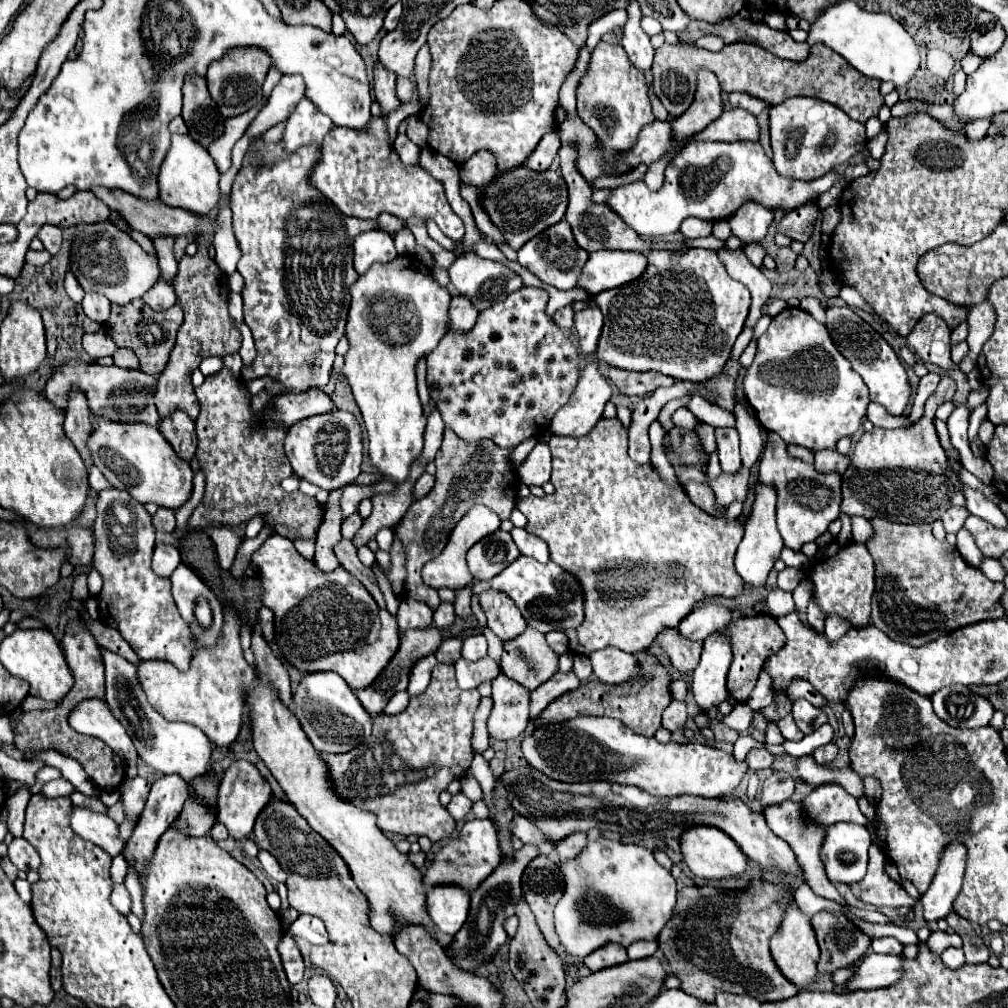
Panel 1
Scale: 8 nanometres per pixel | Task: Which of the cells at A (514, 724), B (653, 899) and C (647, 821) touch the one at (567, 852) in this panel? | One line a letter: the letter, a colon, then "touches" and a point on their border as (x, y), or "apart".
A: apart
B: touches (577, 853)
C: touches (571, 834)

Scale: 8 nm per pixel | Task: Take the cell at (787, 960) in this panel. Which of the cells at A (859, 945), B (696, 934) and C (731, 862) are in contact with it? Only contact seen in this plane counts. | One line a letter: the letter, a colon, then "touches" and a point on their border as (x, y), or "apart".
A: touches (817, 943)
B: touches (771, 953)
C: apart

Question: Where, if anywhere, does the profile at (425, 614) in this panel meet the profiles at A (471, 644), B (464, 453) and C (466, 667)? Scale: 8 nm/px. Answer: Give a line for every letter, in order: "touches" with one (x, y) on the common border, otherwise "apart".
A: apart
B: touches (421, 602)
C: apart

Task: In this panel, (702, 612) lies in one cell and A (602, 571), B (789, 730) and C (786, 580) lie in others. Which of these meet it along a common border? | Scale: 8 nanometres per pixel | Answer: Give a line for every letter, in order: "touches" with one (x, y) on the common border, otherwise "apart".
A: touches (685, 617)
B: apart
C: apart

